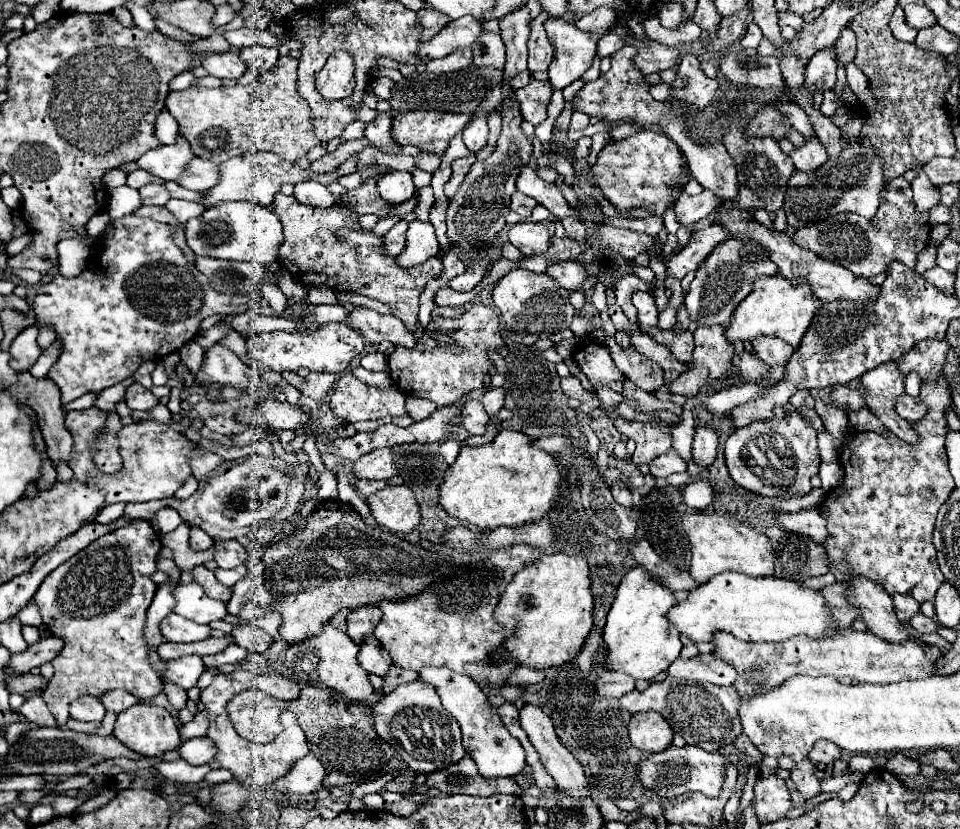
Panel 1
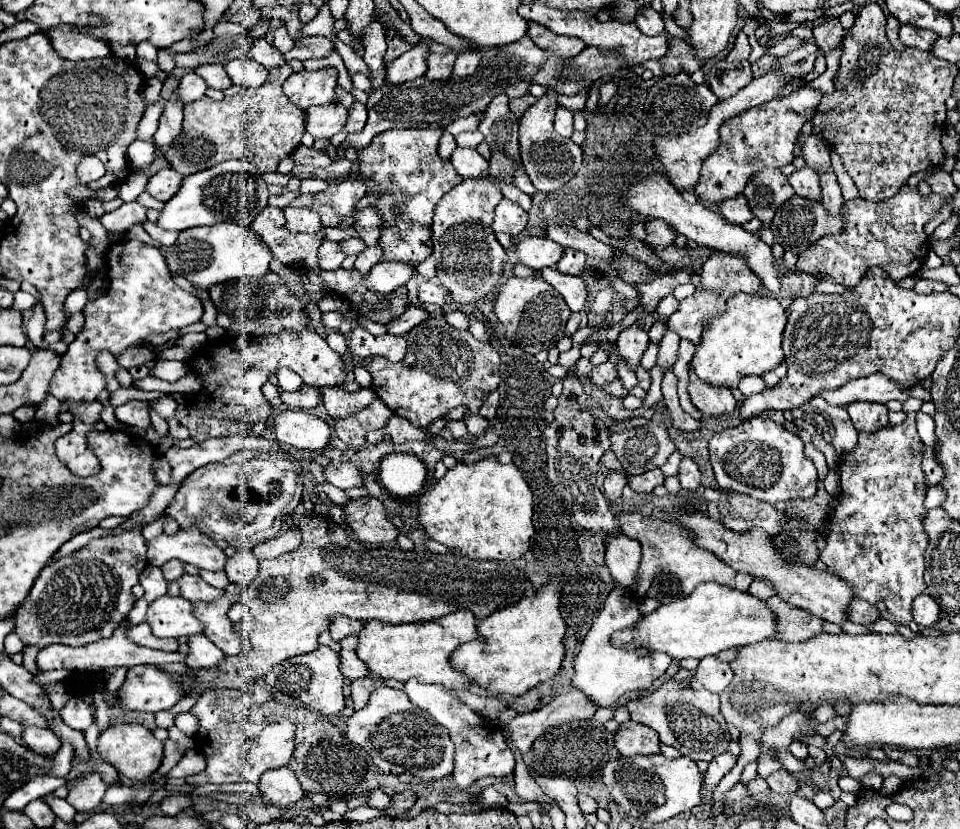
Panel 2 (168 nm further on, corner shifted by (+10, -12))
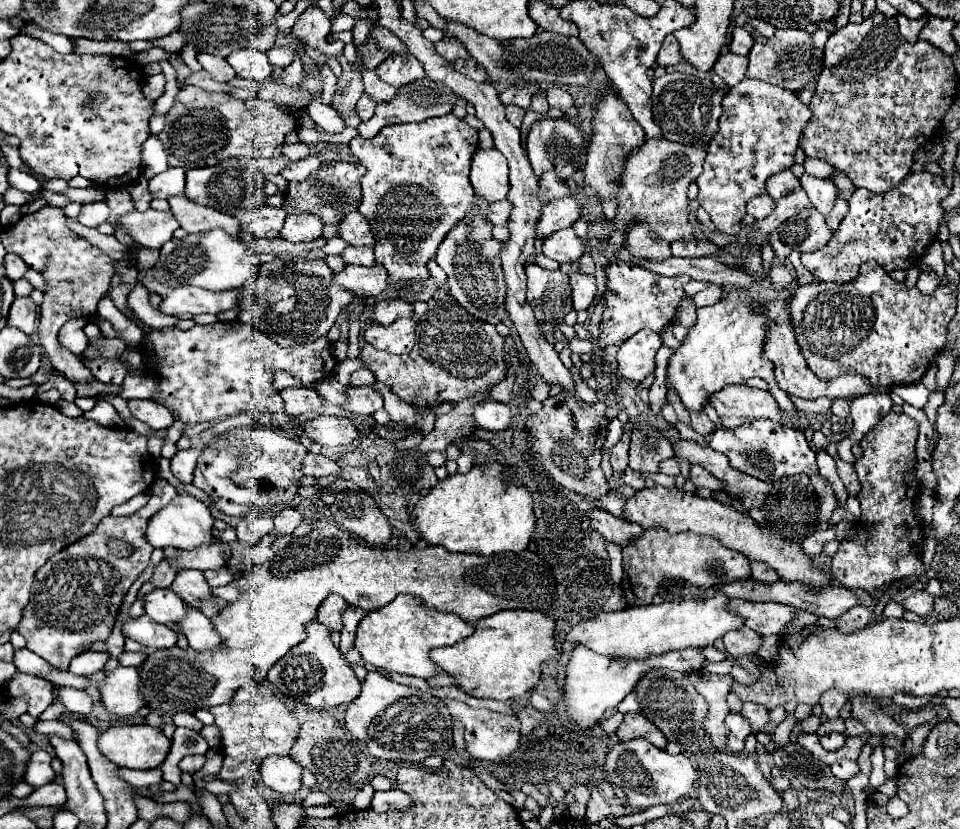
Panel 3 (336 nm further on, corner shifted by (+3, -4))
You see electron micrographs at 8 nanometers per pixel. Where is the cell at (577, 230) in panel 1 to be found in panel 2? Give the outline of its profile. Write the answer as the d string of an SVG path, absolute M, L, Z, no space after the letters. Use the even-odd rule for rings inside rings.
M565 249L561 261L557 263L557 271L561 273L567 273L567 275L581 275L583 271L583 265L585 265L585 253L581 251L575 251L575 249Z

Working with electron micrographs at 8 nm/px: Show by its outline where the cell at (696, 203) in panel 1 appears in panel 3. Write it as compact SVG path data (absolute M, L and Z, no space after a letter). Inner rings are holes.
M638 223L630 229L628 237L626 237L626 245L628 251L636 257L646 257L646 259L666 259L670 257L670 243L654 237L650 233L648 223Z

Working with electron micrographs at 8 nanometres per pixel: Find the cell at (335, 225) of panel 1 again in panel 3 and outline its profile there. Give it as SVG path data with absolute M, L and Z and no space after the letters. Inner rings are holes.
M264 205L262 209L244 211L244 213L238 213L236 217L242 221L244 231L248 231L250 235L258 239L278 239L286 219L286 211L282 207Z

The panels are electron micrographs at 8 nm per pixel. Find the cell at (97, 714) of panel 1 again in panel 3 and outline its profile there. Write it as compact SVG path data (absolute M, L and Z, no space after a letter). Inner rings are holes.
M62 687L60 689L60 699L64 701L64 705L70 713L78 713L78 715L84 715L84 717L92 715L94 701L90 699L90 695L86 691L78 691L78 689L72 689L72 687Z

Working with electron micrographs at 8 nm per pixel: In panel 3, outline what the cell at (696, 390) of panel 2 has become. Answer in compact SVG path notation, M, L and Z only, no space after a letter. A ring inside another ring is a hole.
M746 385L724 387L710 395L710 405L716 409L724 427L738 427L750 419L772 419L780 423L780 411L774 397L760 389L750 389Z

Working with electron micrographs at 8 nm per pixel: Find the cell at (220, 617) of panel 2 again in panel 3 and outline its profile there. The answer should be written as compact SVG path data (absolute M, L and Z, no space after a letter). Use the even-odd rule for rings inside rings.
M182 569L176 575L176 581L170 585L172 591L176 591L190 607L202 611L208 619L214 619L222 613L222 605L210 601L212 597L212 589L206 583L202 571L194 571L194 569Z

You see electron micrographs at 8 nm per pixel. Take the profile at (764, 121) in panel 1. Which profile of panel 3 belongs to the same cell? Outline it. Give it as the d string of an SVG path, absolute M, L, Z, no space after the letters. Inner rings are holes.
M744 79L736 87L732 87L722 101L722 109L724 109L724 113L720 117L720 129L710 141L708 155L704 161L704 171L696 179L696 183L700 187L700 193L696 199L700 203L700 207L704 207L708 211L708 215L718 231L736 235L740 231L738 225L740 225L742 217L746 215L746 201L752 199L754 195L766 193L766 179L770 175L780 173L794 165L794 151L798 147L800 135L802 135L808 119L812 117L812 109L798 99L798 93L780 89L780 87L764 83L760 79Z

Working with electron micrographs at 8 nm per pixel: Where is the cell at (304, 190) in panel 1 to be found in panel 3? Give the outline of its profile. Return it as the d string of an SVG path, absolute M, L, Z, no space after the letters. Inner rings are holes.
M294 213L286 217L286 223L282 227L282 237L286 241L312 241L322 235L324 221L320 215L314 213Z

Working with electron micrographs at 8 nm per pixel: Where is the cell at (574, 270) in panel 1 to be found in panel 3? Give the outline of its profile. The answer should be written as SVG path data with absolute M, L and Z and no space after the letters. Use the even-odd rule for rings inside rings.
M570 273L570 285L572 285L572 303L574 309L588 309L596 295L596 279L594 275L584 273Z

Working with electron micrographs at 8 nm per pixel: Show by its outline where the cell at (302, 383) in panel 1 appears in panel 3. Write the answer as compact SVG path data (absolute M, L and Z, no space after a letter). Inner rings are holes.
M300 387L300 389L282 389L280 391L282 399L284 399L284 409L288 415L304 415L304 413L312 413L318 411L322 405L320 395L310 389L310 387Z

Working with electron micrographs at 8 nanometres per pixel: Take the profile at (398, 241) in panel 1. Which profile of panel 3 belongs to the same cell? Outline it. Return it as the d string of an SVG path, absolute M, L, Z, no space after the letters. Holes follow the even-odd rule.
M364 245L364 247L348 247L344 253L342 253L342 259L346 263L352 263L352 265L364 265L364 267L372 267L376 263L374 259L374 249Z

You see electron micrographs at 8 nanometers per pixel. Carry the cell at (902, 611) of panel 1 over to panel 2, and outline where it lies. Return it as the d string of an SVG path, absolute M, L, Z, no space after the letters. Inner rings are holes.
M853 599L849 603L849 621L851 623L861 623L861 625L871 625L873 621L877 621L881 615L879 611L869 605L867 601L861 601L861 599Z

